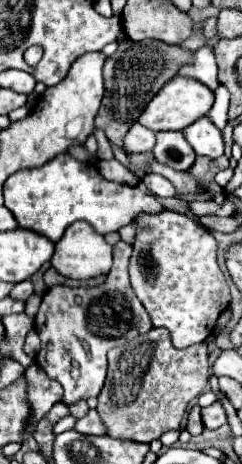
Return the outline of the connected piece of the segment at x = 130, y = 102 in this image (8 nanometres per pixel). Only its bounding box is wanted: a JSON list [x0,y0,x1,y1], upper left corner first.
[95,42,193,148]

